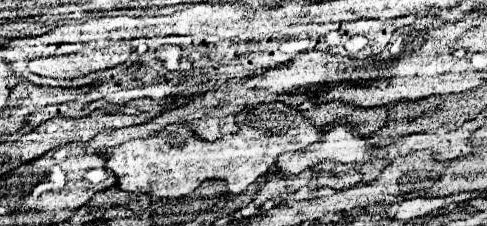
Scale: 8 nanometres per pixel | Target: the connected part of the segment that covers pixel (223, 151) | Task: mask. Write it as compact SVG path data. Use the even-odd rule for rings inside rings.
M284 103L258 105L250 113L244 111L242 115L238 115L236 121L240 125L240 131L234 135L228 135L224 139L218 139L214 143L202 141L194 133L190 133L190 129L186 129L186 125L174 123L172 127L168 127L156 135L150 135L148 139L134 139L134 141L126 141L120 147L108 149L106 167L112 169L114 175L118 177L118 187L128 193L146 193L146 195L160 197L160 199L180 199L180 197L190 195L196 187L200 187L208 179L222 179L228 183L230 193L240 195L242 191L246 191L246 187L250 183L254 183L260 175L264 175L272 169L272 165L280 153L300 151L320 139L320 133L316 131L316 127L310 121L302 119L302 111L288 107Z

